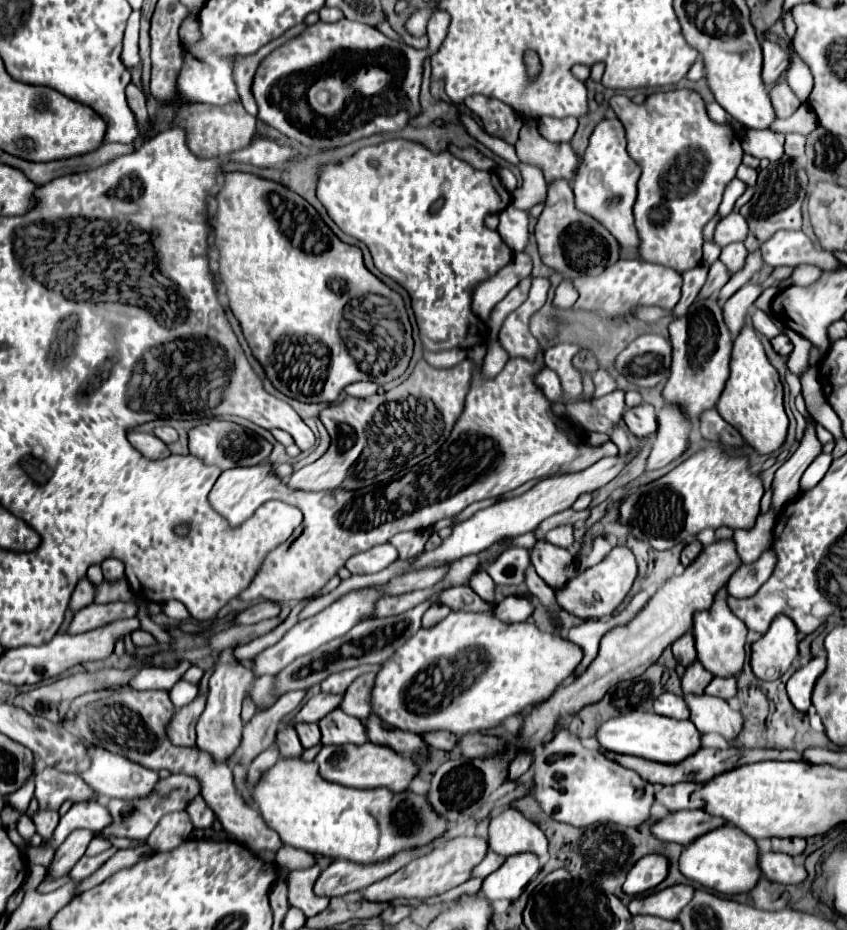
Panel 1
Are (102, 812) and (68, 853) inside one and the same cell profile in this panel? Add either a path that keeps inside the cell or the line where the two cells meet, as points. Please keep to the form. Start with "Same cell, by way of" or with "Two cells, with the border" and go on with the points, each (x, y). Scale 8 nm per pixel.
Two cells, with the border (55, 849), (61, 847), (62, 843), (69, 837), (69, 834), (71, 834), (71, 832), (74, 832), (75, 830), (90, 830), (93, 831), (96, 835)

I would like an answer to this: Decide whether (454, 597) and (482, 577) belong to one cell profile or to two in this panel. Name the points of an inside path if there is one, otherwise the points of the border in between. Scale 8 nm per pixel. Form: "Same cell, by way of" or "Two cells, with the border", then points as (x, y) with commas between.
Two cells, with the border (468, 584), (478, 596), (481, 596), (486, 602), (493, 604), (494, 607)

